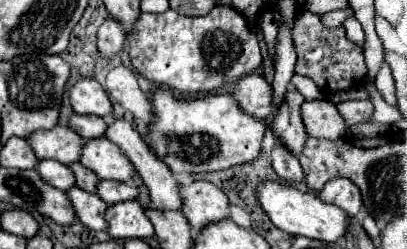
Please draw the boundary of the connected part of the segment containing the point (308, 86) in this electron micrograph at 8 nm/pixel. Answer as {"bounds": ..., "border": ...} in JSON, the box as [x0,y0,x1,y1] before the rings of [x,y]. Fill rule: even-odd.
{"bounds":[291,74,326,101],"border":[[[294,74],[291,79],[291,83],[304,96],[306,101],[326,98],[326,92],[321,90],[310,78],[306,76]]]}

